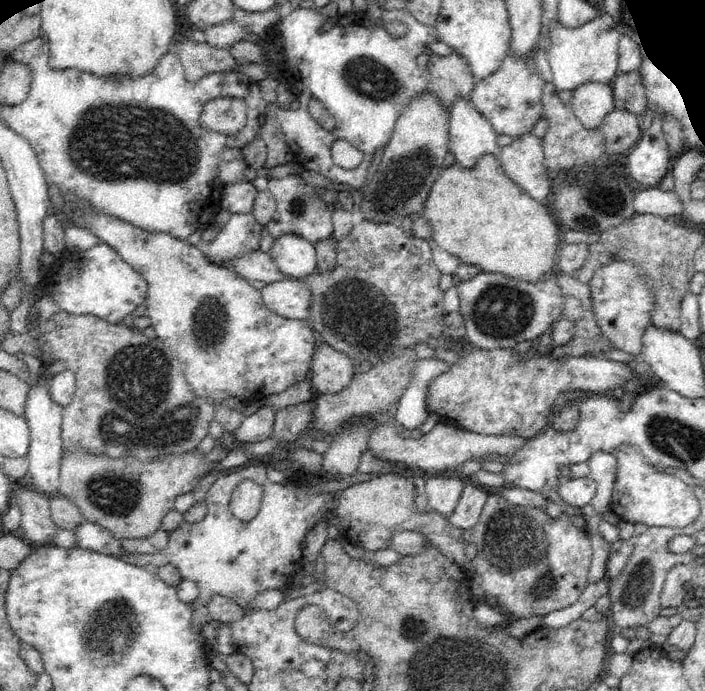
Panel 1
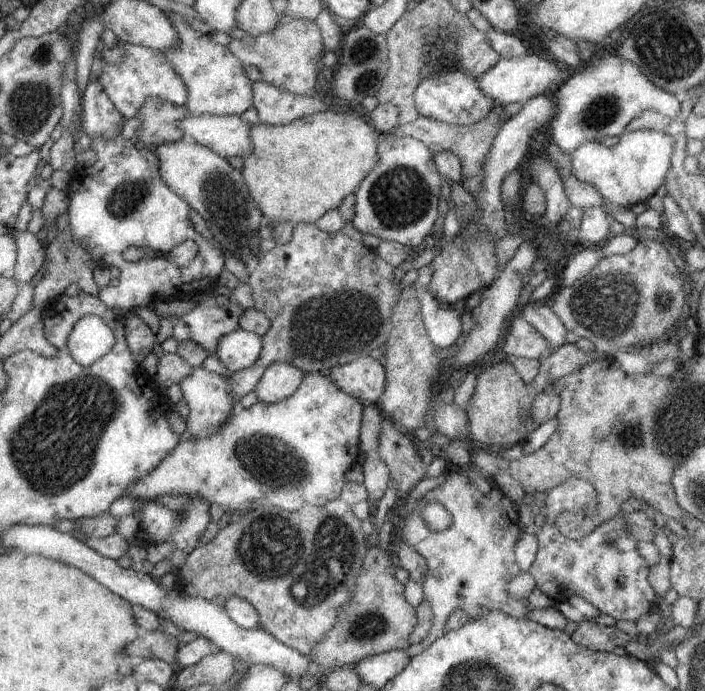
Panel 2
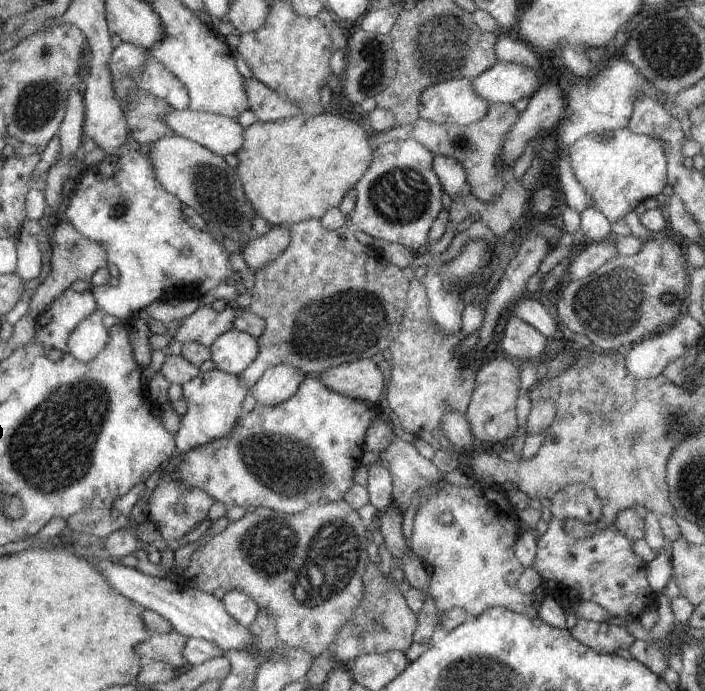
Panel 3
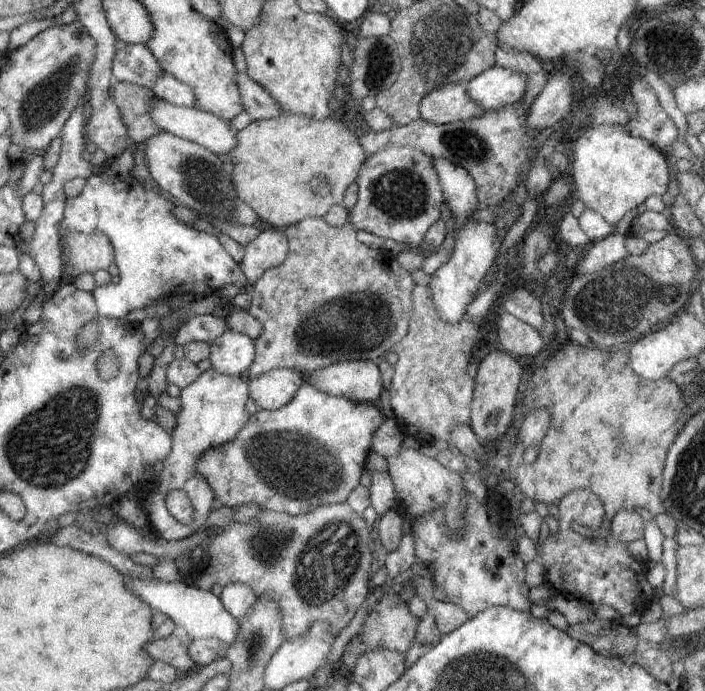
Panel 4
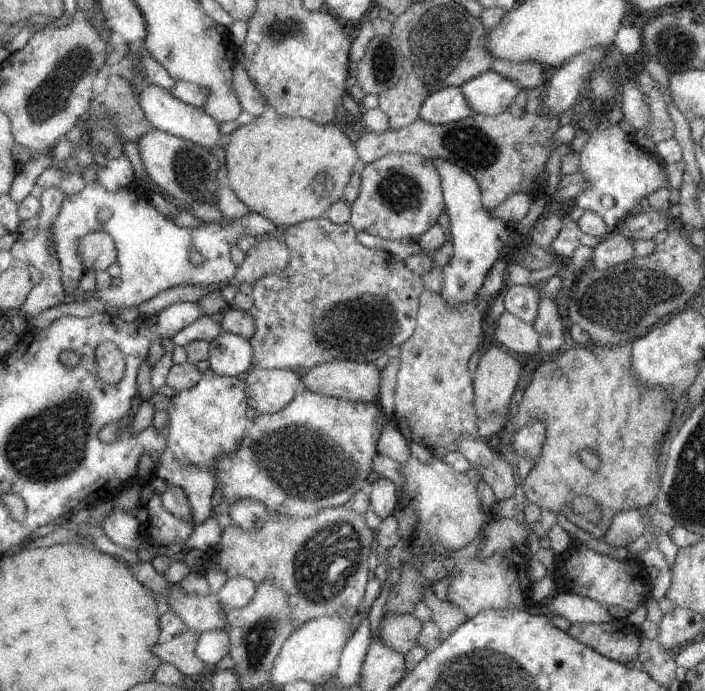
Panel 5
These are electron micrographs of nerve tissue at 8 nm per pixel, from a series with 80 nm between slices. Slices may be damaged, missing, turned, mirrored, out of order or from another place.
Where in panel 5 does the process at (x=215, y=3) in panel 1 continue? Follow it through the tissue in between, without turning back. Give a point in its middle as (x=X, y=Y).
(x=13, y=286)

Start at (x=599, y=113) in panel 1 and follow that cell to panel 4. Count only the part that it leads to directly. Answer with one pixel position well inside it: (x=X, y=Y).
(x=241, y=8)

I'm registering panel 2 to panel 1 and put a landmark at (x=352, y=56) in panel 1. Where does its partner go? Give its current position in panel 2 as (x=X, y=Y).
(x=103, y=199)

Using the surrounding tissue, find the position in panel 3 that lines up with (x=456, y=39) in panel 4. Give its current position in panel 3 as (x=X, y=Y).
(x=456, y=39)

